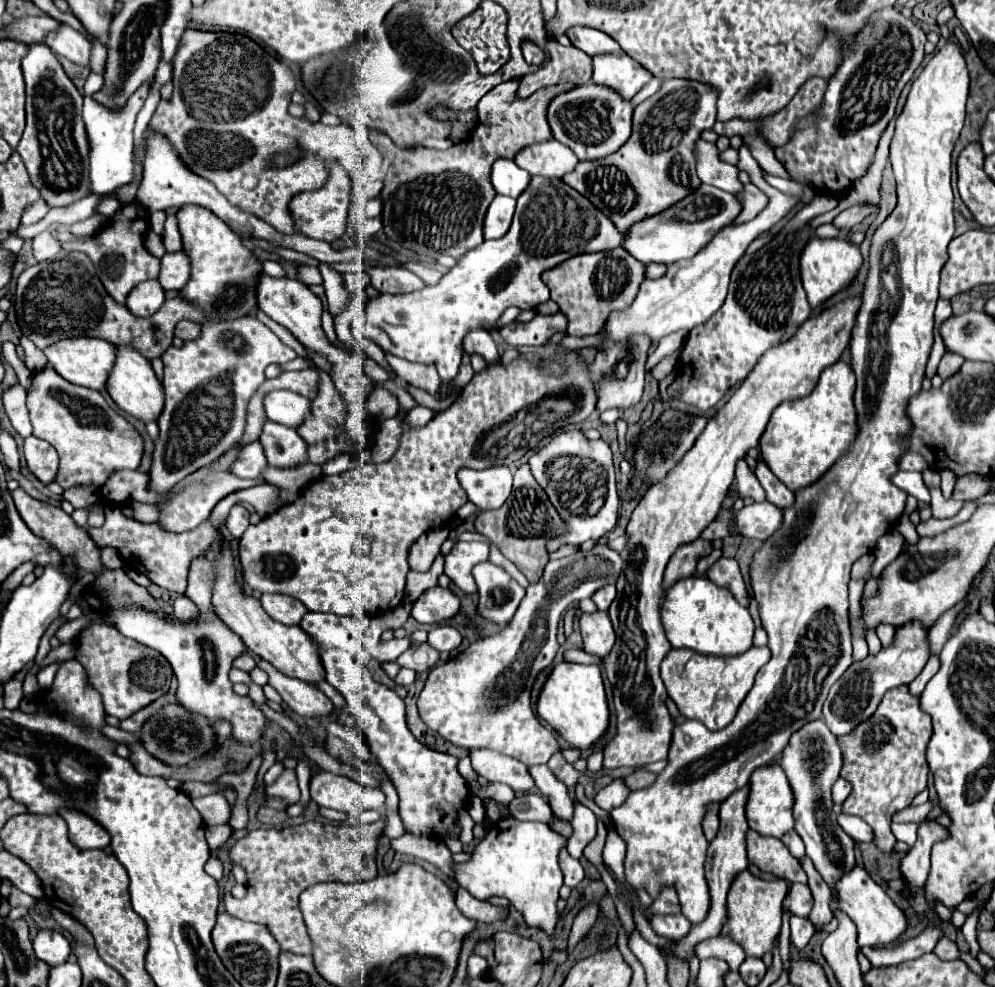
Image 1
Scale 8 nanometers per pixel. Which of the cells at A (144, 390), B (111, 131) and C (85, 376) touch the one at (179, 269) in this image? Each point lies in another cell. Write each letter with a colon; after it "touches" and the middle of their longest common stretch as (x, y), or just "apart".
A: apart
B: apart
C: apart

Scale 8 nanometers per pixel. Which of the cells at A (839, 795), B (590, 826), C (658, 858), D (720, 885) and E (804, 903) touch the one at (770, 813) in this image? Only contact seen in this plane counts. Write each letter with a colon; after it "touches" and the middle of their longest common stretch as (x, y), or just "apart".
A: apart
B: apart
C: touches (760, 767)
D: touches (746, 805)
E: apart

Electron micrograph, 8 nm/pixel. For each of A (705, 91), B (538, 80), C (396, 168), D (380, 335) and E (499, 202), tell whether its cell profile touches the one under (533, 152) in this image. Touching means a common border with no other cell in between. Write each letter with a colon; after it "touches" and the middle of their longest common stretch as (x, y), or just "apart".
A: touches (571, 172)
B: apart
C: touches (531, 145)
D: touches (546, 177)
E: apart

